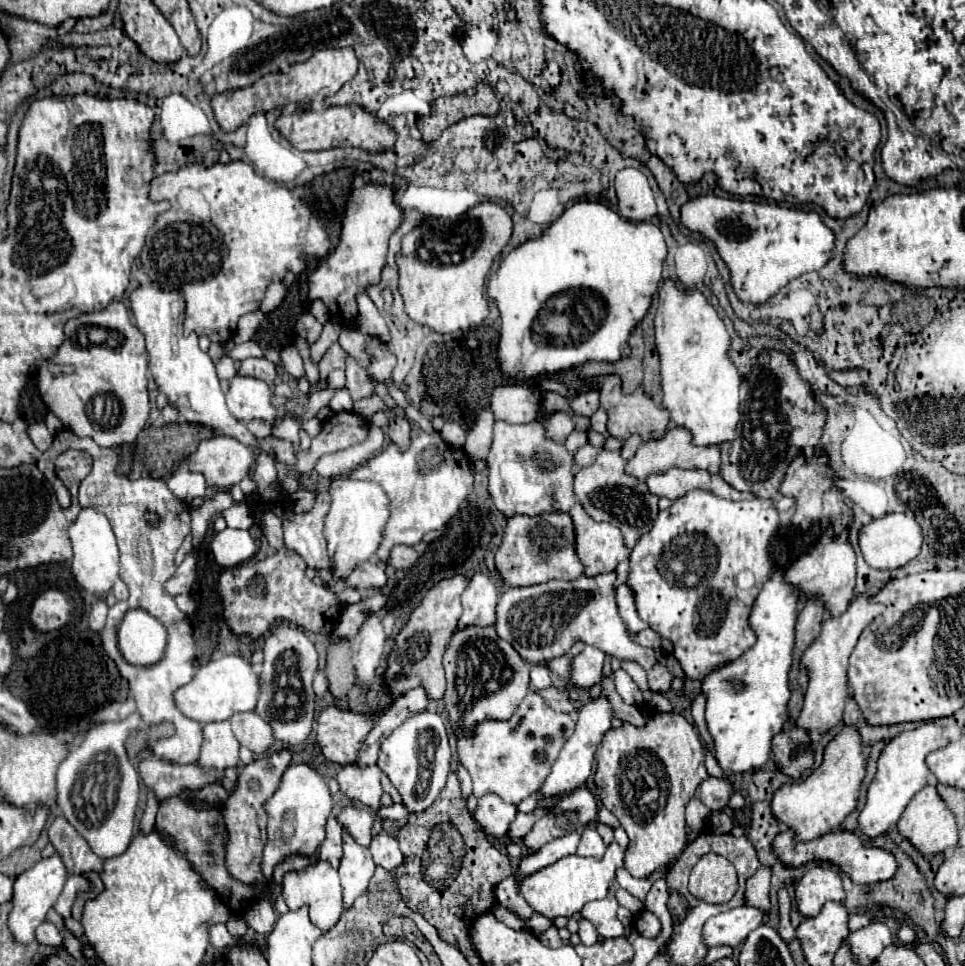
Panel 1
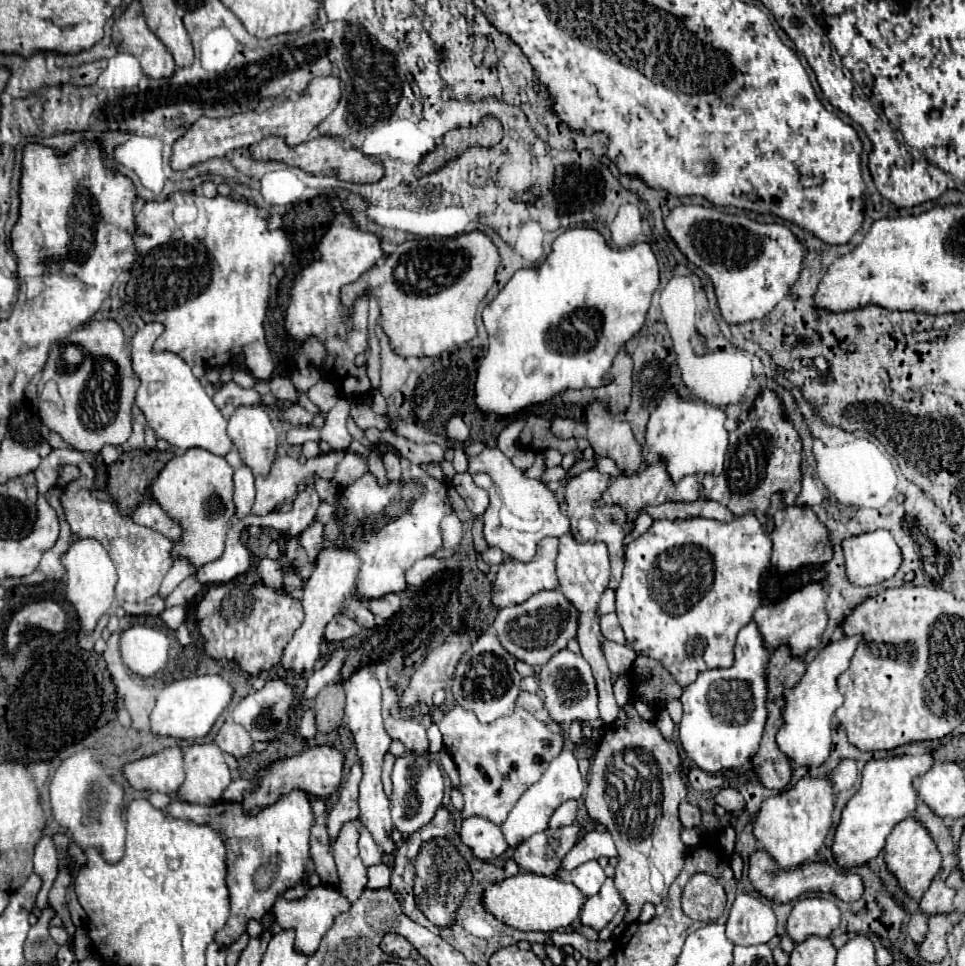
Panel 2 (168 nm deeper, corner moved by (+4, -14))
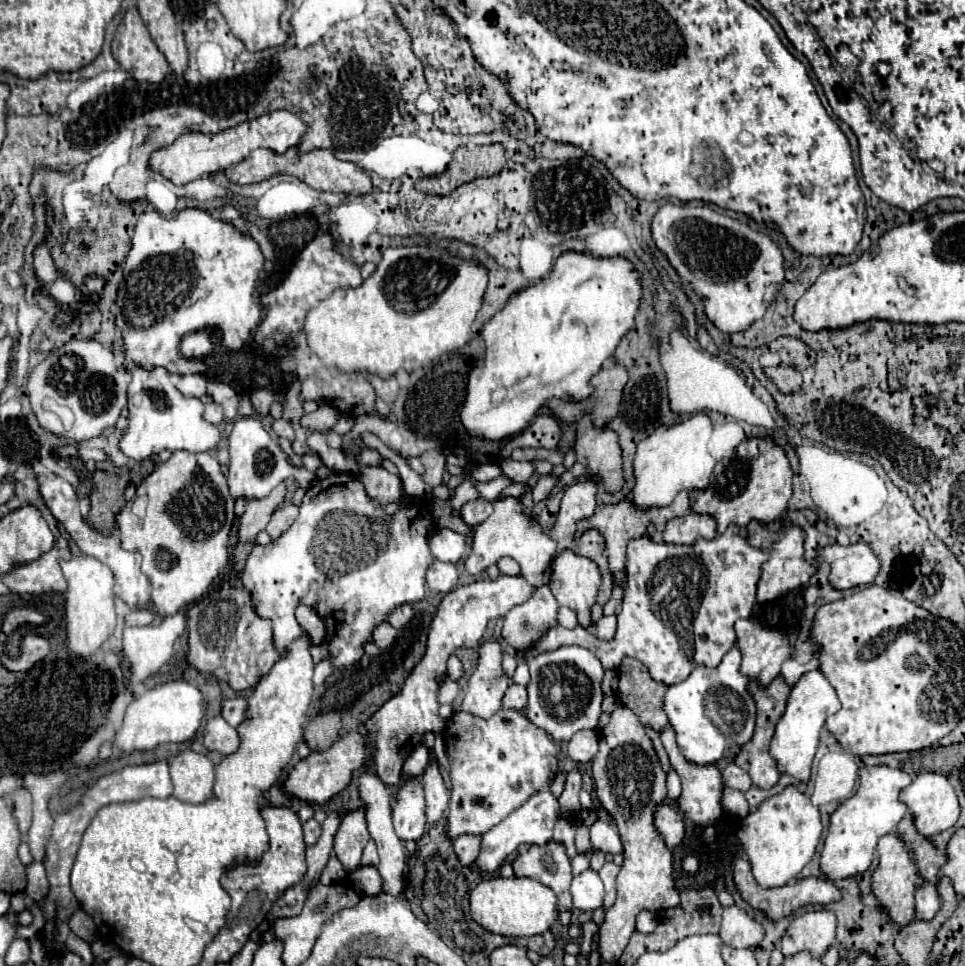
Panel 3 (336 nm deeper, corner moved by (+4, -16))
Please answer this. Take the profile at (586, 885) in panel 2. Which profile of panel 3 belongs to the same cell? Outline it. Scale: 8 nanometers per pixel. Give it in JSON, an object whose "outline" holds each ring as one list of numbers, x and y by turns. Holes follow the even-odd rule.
{"outline":[[586,870,572,880,572,898,574,898,574,908,582,912,592,912,602,906,604,900,604,886,594,870]]}

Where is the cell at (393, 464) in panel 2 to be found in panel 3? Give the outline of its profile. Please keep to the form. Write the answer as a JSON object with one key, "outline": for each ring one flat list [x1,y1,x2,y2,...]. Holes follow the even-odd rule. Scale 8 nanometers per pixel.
{"outline":[[360,466,360,480,366,488,366,494,386,506,390,502,398,502,400,498,400,480,390,474,382,466]]}

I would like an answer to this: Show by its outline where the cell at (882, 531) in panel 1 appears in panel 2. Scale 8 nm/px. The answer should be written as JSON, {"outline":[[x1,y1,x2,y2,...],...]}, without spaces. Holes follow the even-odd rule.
{"outline":[[874,530,860,536,852,536,842,542,846,558,846,576,856,586,876,586,890,580,902,566,902,550,888,530]]}

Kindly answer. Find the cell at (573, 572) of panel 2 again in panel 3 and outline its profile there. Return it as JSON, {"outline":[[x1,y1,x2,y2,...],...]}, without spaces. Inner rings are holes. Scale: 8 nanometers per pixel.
{"outline":[[566,550,552,562,550,590,560,606,576,610,580,626,584,628,592,624,590,606,596,602,598,586,600,570,590,558]]}

